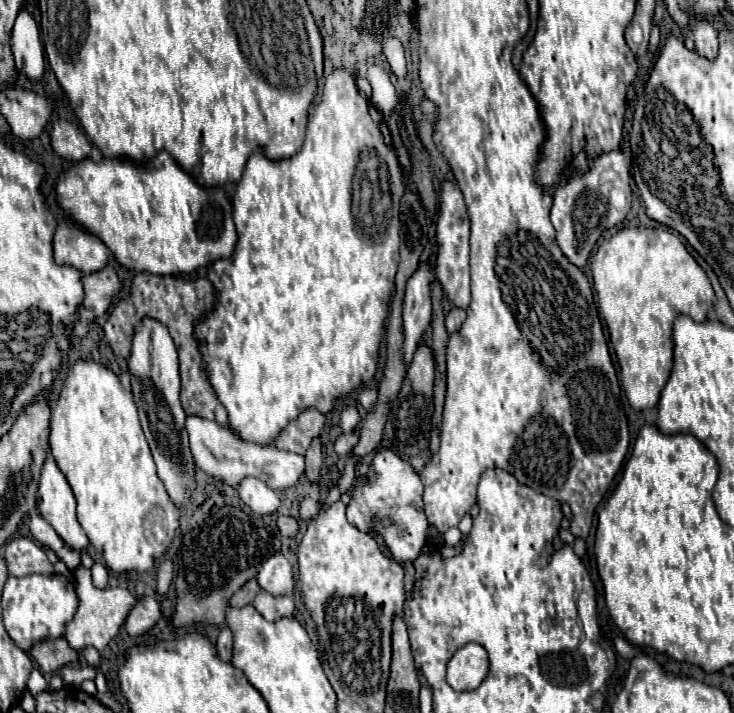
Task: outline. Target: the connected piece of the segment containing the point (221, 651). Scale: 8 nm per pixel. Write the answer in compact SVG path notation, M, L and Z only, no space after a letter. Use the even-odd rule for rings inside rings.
M222 629L216 641L216 653L222 661L230 661L232 659L232 633L230 629Z

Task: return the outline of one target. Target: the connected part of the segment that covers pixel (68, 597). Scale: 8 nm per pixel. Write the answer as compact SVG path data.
M28 575L28 577L8 577L2 595L4 607L4 629L8 637L22 649L30 651L36 643L56 637L56 623L66 623L66 617L76 613L78 597L76 583L64 575Z

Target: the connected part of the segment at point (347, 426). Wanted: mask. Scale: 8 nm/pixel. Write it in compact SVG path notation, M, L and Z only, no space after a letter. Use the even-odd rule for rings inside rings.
M354 407L344 409L342 415L340 415L340 427L342 427L342 431L354 431L356 425L358 425L358 421L360 421L360 415L358 415L358 411Z

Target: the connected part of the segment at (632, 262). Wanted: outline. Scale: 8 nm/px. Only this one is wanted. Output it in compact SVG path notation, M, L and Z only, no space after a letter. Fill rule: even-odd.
M624 227L612 239L604 241L592 257L592 279L598 295L600 317L606 321L610 341L614 345L624 393L636 411L656 407L660 393L672 371L672 325L680 313L688 313L696 321L706 321L708 311L716 305L716 295L706 271L688 253L684 243L666 227Z

